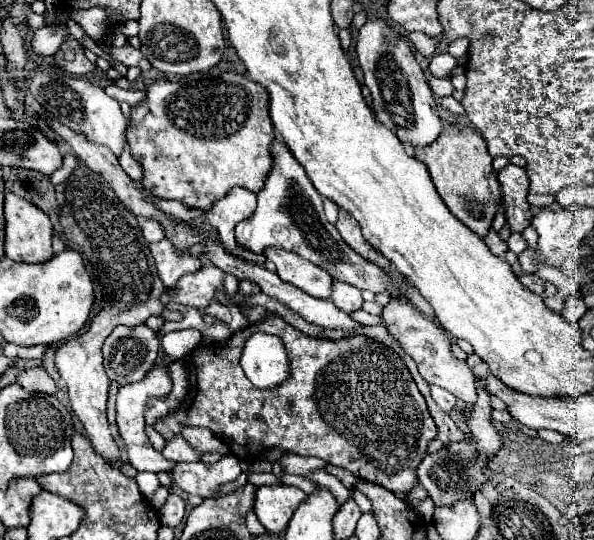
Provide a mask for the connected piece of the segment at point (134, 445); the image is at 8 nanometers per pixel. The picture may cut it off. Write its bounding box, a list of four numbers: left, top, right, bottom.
[116,362,176,472]

